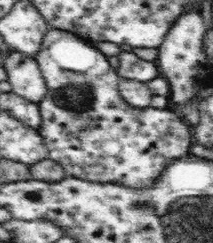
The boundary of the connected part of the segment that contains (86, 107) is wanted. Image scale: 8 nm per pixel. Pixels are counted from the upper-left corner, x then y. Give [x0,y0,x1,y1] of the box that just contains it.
[33,27,191,188]

